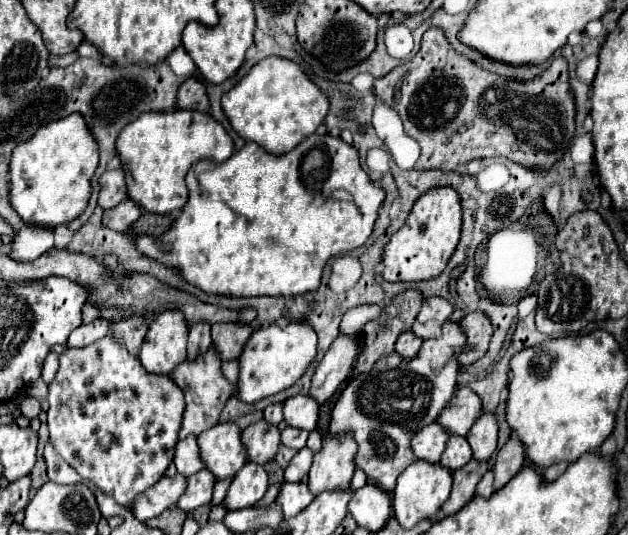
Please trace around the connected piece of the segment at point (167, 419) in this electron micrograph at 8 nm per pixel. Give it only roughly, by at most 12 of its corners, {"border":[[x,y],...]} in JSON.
{"border":[[106,335],[60,355],[54,449],[118,503],[168,469],[182,389]]}

